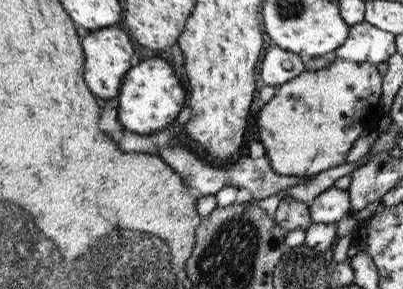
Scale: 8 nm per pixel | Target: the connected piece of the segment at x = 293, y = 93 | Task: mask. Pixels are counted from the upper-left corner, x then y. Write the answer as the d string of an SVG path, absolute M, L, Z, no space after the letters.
M332 57L329 66L304 71L292 80L281 84L274 96L261 108L259 140L264 145L265 156L276 174L310 177L345 163L348 152L364 131L376 129L378 120L386 112L380 102L382 76L371 62L350 62Z

